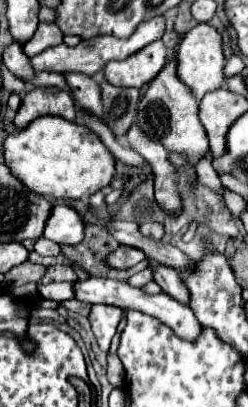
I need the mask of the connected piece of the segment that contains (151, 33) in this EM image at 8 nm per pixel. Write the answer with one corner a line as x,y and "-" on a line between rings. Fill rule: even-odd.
153,18
153,22
143,22
129,38
115,38
115,36
97,36
97,38
89,38
89,40
81,40
77,46
67,46
67,44
59,44
53,48
47,48
43,52
39,52
37,56
31,56
29,62
33,66
35,72
59,72
59,74
69,74
69,72
81,72
81,74
95,74
99,70
103,70
105,62
109,60
123,60
131,54
135,54
137,50
141,50
143,46
159,40
165,32
165,18

